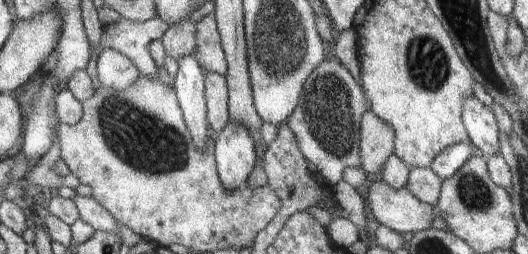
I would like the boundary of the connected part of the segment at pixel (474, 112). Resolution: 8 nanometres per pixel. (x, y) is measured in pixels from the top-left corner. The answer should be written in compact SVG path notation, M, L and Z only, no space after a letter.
M474 94L464 98L462 120L469 139L482 151L483 156L501 154L500 138L498 138L499 128L494 113Z

